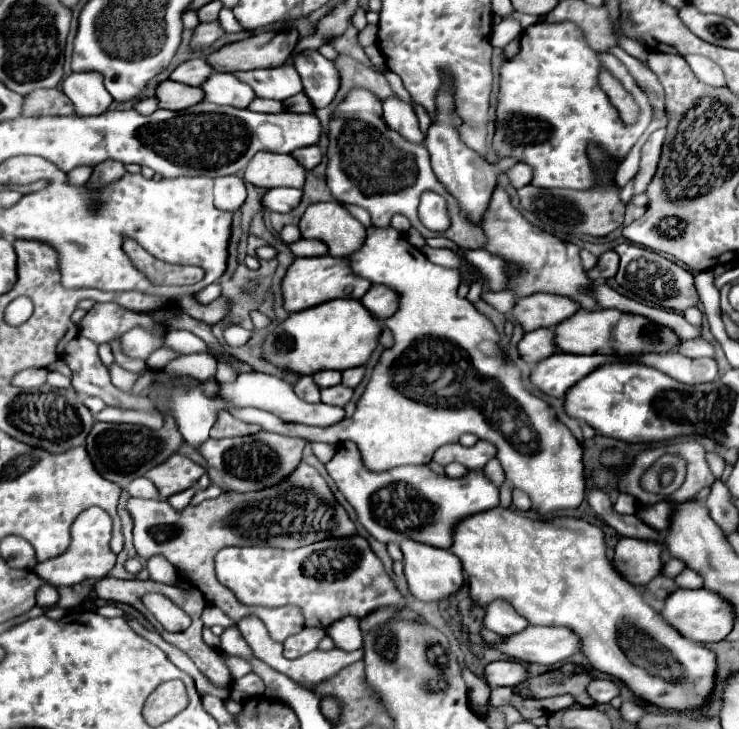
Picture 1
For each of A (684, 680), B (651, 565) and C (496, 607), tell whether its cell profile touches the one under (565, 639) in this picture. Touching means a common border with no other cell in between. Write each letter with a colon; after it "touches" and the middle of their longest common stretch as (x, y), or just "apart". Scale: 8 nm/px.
A: touches (562, 626)
B: apart
C: touches (517, 632)

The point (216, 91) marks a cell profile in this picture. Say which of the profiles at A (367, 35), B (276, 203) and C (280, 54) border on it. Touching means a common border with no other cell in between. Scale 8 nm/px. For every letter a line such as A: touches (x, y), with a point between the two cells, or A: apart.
A: apart
B: apart
C: touches (225, 71)

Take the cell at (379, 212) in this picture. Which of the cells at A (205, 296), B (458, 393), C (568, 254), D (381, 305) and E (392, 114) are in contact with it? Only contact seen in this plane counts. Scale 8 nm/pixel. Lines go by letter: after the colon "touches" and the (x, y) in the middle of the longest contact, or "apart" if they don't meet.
A: apart
B: touches (381, 227)
C: touches (484, 234)
D: apart
E: touches (395, 130)

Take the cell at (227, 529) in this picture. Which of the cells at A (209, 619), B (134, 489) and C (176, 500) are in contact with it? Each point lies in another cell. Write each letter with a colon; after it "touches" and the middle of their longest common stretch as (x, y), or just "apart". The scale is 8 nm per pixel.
A: touches (223, 612)
B: touches (144, 497)
C: touches (177, 508)

